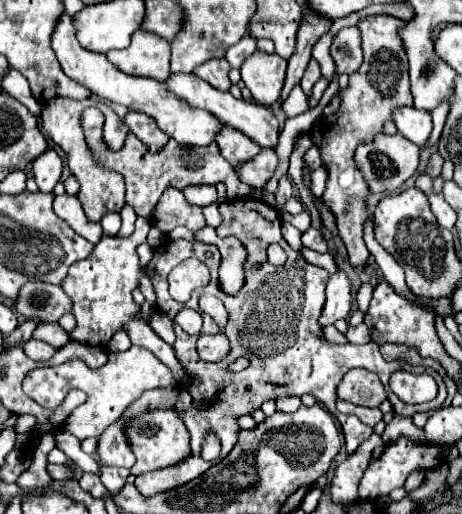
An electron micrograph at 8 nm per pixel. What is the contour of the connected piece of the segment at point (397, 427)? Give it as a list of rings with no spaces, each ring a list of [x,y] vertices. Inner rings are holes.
[[[395,415],[393,421],[385,427],[383,441],[385,441],[385,443],[391,443],[391,439],[395,441],[395,439],[401,437],[401,435],[409,435],[409,439],[415,439],[415,441],[425,441],[423,429],[417,429],[411,419],[405,419],[405,417]]]

